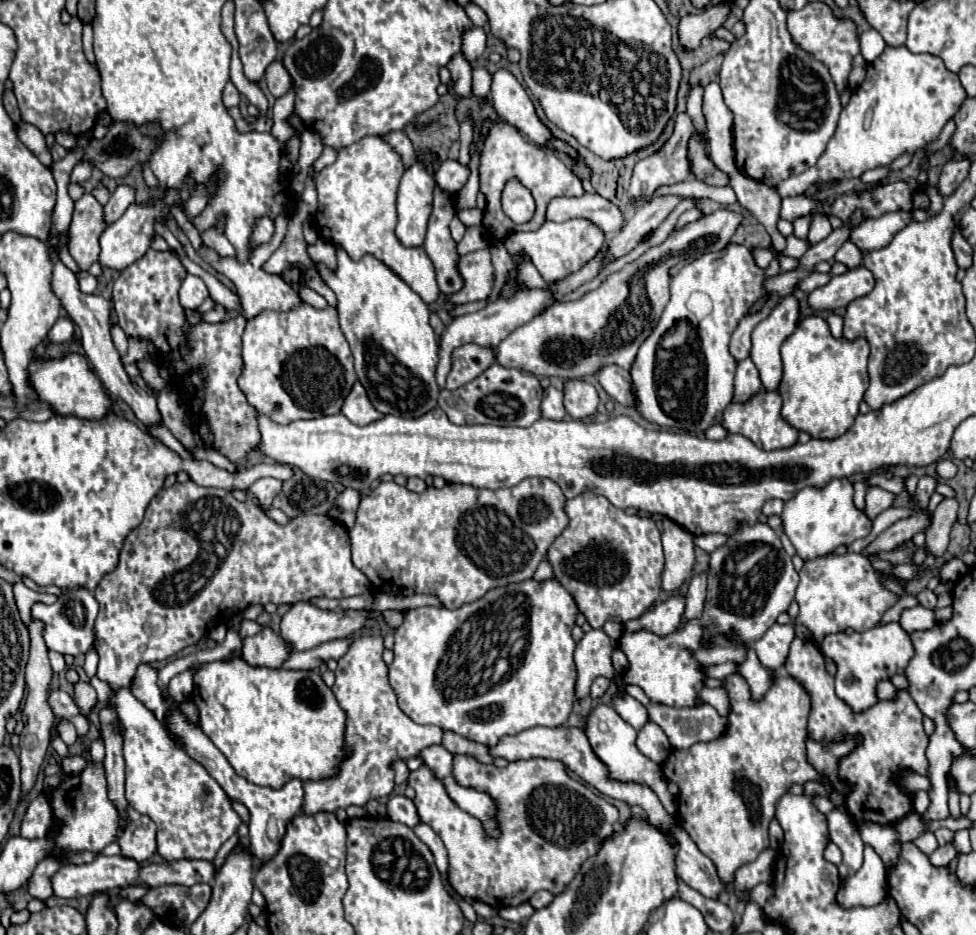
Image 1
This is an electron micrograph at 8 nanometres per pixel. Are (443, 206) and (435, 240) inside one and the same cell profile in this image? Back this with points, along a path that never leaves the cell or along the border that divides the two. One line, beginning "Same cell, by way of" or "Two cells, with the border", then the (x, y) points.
Same cell, by way of (433, 238)

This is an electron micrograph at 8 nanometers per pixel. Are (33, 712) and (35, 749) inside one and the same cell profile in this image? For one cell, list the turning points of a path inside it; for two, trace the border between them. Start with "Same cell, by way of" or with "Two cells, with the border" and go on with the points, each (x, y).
Same cell, by way of (32, 731)

